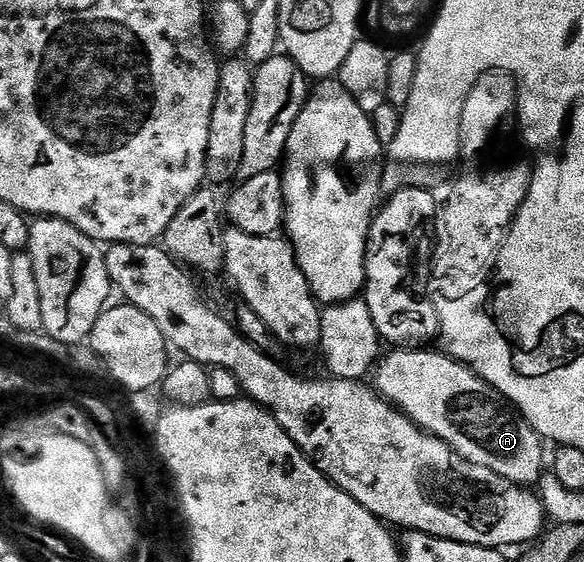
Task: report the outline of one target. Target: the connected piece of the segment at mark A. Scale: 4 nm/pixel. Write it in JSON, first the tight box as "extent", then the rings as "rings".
{"extent":[373,350,545,486],"rings":[[[391,350],[391,353],[389,353],[388,356],[386,353],[386,355],[378,361],[377,371],[373,376],[373,384],[379,395],[382,396],[384,400],[388,400],[388,402],[395,405],[400,412],[407,415],[407,417],[409,417],[409,419],[419,428],[424,428],[430,436],[436,436],[438,440],[445,441],[446,444],[455,451],[456,457],[458,457],[460,461],[468,460],[469,463],[476,464],[477,467],[484,468],[485,471],[492,472],[493,475],[500,476],[501,479],[507,480],[503,482],[506,482],[511,486],[538,485],[540,477],[543,476],[545,472],[545,456],[543,460],[543,447],[545,447],[545,444],[539,433],[533,430],[533,426],[529,426],[529,422],[520,414],[518,408],[512,406],[489,382],[482,380],[472,368],[465,366],[460,362],[460,360],[454,360],[454,358],[452,358],[446,351],[427,351],[431,350]]]}

